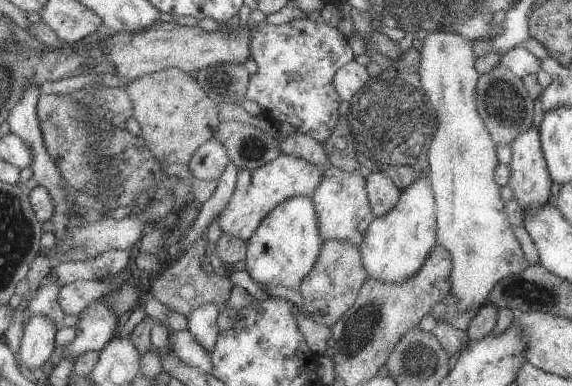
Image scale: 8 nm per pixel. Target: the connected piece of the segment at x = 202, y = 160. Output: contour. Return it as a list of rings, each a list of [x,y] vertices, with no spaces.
[[[213,136],[195,150],[186,165],[193,178],[215,182],[221,176],[221,172],[225,170],[228,161],[226,150]]]

